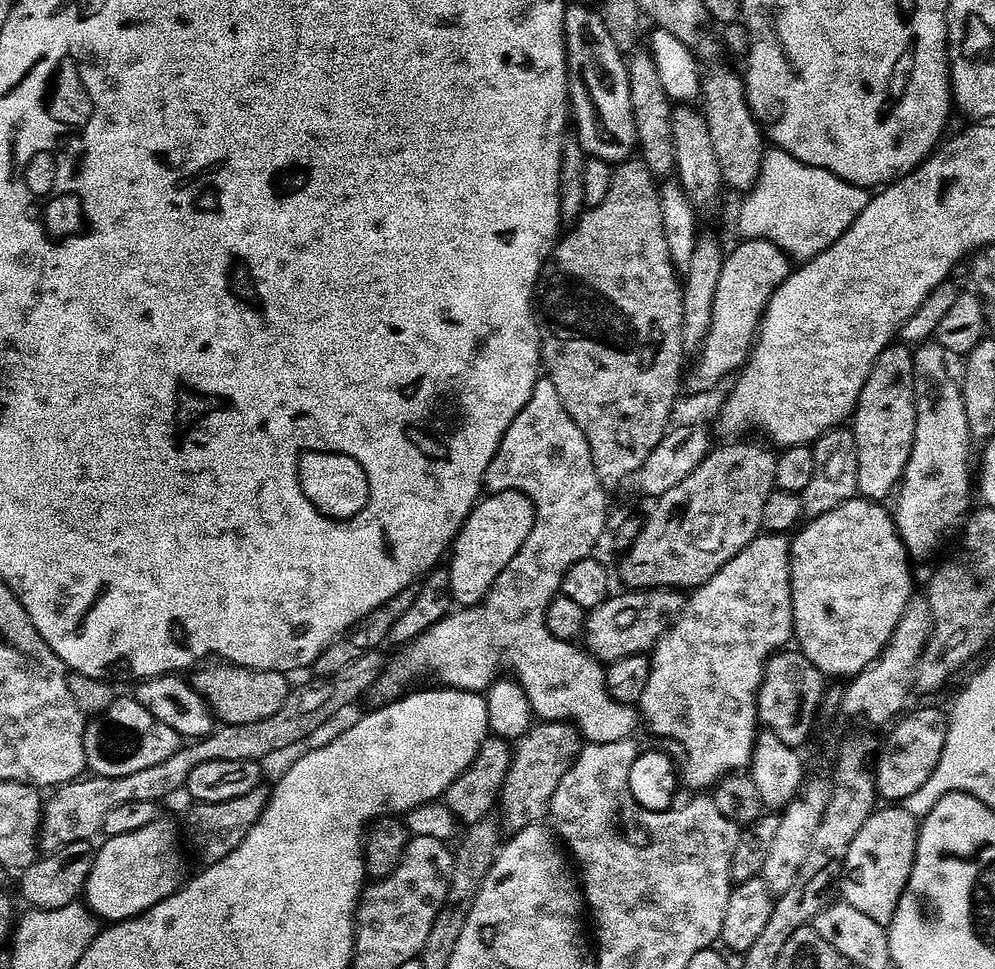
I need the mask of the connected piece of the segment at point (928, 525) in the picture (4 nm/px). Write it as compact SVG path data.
M925 342L912 353L916 429L894 507L896 529L912 558L934 555L943 546L948 531L969 515L968 499L974 496L974 480L968 477L970 437L964 399L957 377L948 373L947 359L944 349L935 342Z

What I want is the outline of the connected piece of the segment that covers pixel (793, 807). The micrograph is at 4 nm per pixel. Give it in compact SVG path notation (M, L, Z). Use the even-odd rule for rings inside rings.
M809 775L800 787L799 794L779 813L778 830L762 873L762 878L768 883L772 893L779 894L790 890L794 878L798 878L802 861L806 859L806 854L810 854L810 841L814 839L814 830L818 822L822 822L822 814L826 810L828 786L829 781L825 777L823 780L820 776Z

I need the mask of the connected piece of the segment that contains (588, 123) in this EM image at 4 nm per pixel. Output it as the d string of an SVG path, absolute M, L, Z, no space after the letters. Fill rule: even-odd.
M569 3L564 9L564 53L568 59L568 98L570 101L570 112L574 117L574 128L576 124L575 139L580 141L585 153L589 157L598 160L607 160L609 162L619 162L627 160L633 155L637 147L636 127L634 126L634 110L630 106L630 78L628 77L628 65L626 63L625 53L621 52L618 46L614 46L614 38L610 38L610 33L606 31L606 26L602 22L599 11L595 7L587 8L584 4Z

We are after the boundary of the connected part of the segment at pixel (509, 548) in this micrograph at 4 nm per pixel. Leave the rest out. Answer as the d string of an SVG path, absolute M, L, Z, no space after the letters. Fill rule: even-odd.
M506 490L485 495L464 519L464 524L450 545L450 592L453 603L459 607L476 605L483 601L498 574L506 570L510 558L518 554L526 534L534 526L536 511L532 500L524 492Z

